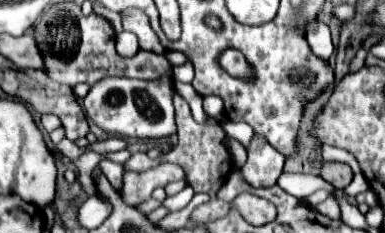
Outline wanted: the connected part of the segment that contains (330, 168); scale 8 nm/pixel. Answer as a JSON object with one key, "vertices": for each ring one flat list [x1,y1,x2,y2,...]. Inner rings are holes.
{"vertices":[[325,162,321,168,321,178,331,182,337,190,345,188,353,180,353,172,349,166,339,164,339,162]]}

